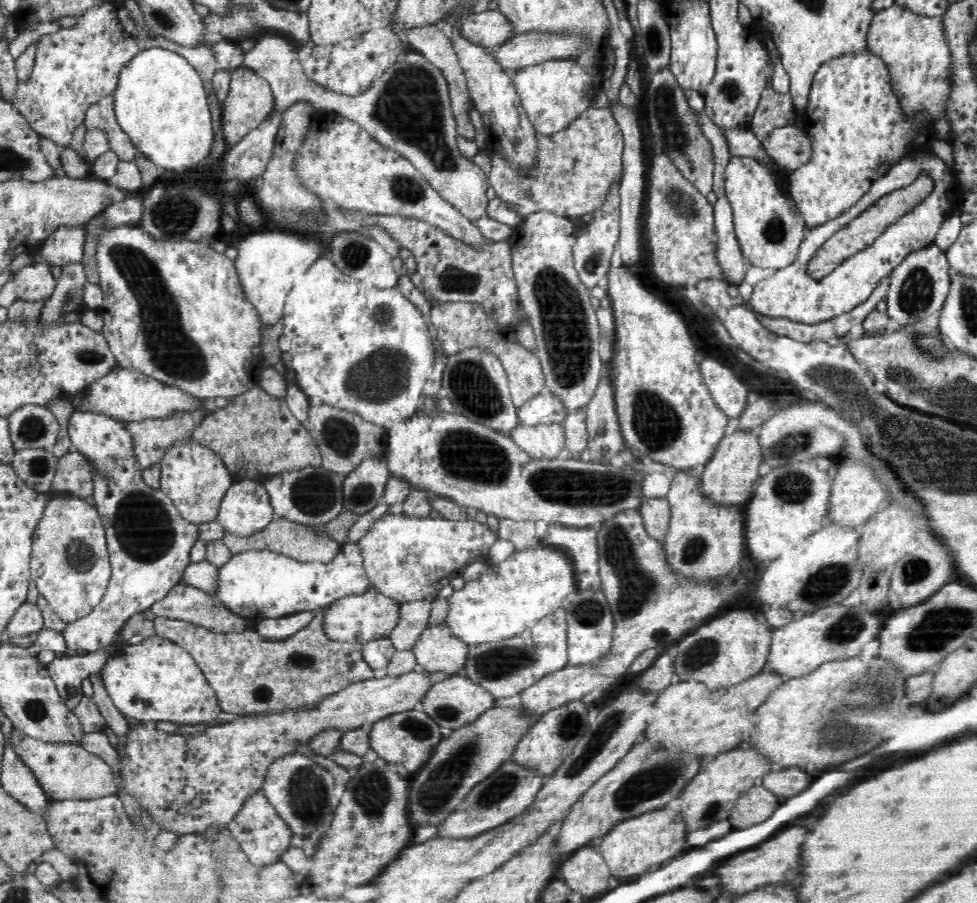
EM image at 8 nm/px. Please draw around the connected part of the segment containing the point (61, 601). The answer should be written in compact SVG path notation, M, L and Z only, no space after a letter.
M64 493L49 494L43 518L34 532L30 566L31 582L35 583L38 592L63 622L76 622L96 608L111 580L111 564L105 528L95 505L80 497L65 496Z

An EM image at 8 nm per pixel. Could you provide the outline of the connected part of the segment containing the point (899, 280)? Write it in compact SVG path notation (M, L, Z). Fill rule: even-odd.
M935 243L910 252L890 272L891 282L886 296L887 316L904 326L916 326L918 322L932 318L934 312L942 310L946 296L948 296L951 286L949 267L945 251Z

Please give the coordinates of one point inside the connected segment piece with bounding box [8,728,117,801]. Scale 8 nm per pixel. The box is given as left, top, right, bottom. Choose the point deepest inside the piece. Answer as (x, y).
(66, 772)

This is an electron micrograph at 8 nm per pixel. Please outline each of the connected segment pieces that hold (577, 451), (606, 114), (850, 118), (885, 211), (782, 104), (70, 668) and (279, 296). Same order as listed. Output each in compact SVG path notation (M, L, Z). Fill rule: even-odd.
M586 407L567 414L562 424L566 437L564 456L574 459L583 458L588 442Z
M588 107L571 125L551 135L536 134L537 162L532 171L510 166L510 159L496 150L489 182L497 197L522 218L548 210L566 219L579 219L604 205L614 182L623 172L622 131L609 107Z
M870 50L853 51L824 62L816 71L808 106L802 115L802 128L809 136L813 156L810 162L790 173L790 197L800 210L808 227L823 225L838 218L844 210L856 205L888 170L902 160L908 146L925 121L923 114L906 118L901 112L898 95L892 92L890 73L882 58Z
M922 174L908 187L894 190L894 192L890 192L890 194L878 199L878 202L871 208L868 208L863 214L860 214L859 218L852 220L843 229L840 229L838 233L834 233L818 248L816 254L808 261L807 273L814 279L824 278L826 274L830 274L836 266L840 266L840 263L844 262L844 259L850 258L853 254L864 250L869 244L872 244L878 236L883 234L883 230L890 223L900 220L914 206L918 206L919 202L922 202L932 189L932 178L928 174Z
M768 83L756 107L748 130L752 131L760 143L776 128L790 125L795 120L795 106L790 93L780 93Z
M109 650L88 652L86 656L67 653L61 658L55 658L47 665L48 674L56 684L60 699L69 709L82 702L82 680L90 678L92 673L101 672L111 656Z
M260 231L250 234L240 242L235 260L235 269L244 288L248 302L259 314L260 322L273 325L284 316L284 305L298 276L310 269L327 252L324 244L316 240L306 240L300 236L290 236L288 232Z

